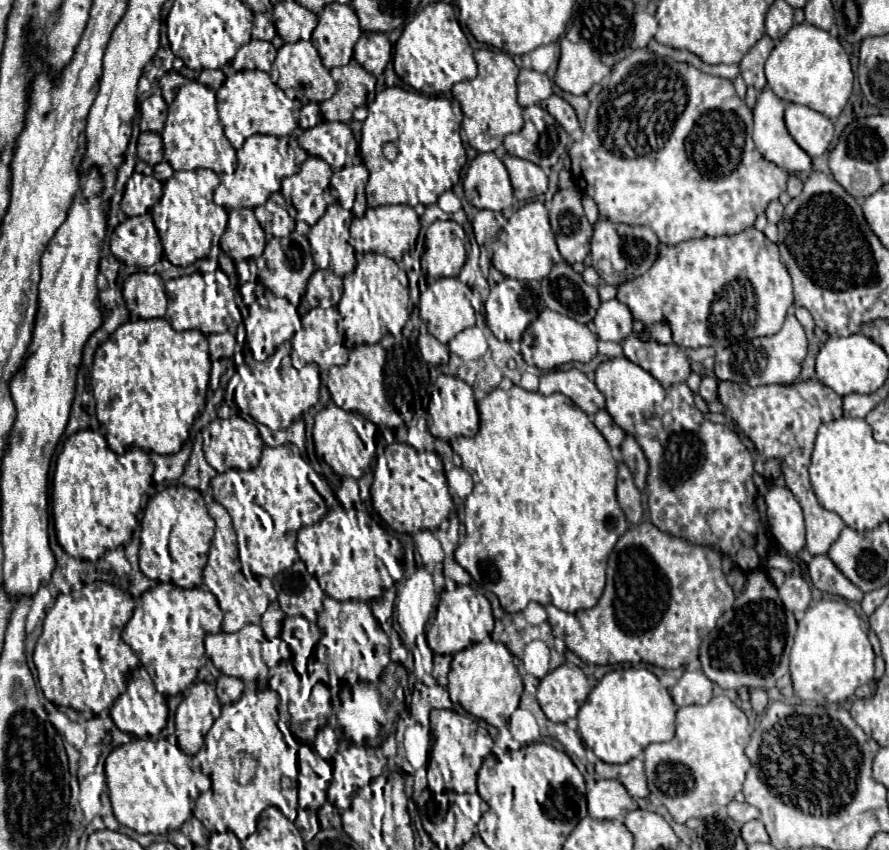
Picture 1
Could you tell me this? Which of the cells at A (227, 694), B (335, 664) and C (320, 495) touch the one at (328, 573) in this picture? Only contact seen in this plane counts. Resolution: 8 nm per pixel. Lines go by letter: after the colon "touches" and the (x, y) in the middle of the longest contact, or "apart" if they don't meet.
A: apart
B: touches (346, 600)
C: touches (307, 526)

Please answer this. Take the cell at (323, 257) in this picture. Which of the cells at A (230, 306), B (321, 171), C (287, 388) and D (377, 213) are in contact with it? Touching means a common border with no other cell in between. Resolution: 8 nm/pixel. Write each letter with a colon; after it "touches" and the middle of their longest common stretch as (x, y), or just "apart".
A: apart
B: touches (324, 212)
C: apart
D: touches (349, 237)

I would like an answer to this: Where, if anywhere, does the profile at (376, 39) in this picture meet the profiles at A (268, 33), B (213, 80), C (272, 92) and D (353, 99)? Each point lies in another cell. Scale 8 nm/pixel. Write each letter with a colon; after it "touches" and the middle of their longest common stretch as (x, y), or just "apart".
A: apart
B: apart
C: apart
D: touches (364, 68)

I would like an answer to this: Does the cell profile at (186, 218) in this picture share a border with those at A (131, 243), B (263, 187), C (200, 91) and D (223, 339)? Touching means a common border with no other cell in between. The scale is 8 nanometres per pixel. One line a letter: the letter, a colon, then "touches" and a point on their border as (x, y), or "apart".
A: touches (157, 233)
B: touches (218, 204)
C: touches (199, 168)
D: apart

